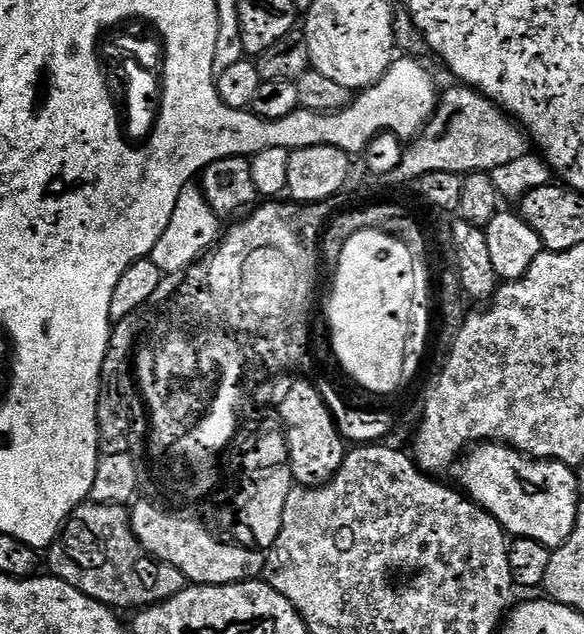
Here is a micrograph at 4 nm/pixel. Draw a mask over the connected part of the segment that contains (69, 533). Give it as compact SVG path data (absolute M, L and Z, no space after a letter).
M124 504L80 505L65 522L60 538L47 550L48 572L114 611L140 611L179 595L187 588L185 576L149 556L131 527L129 515Z

